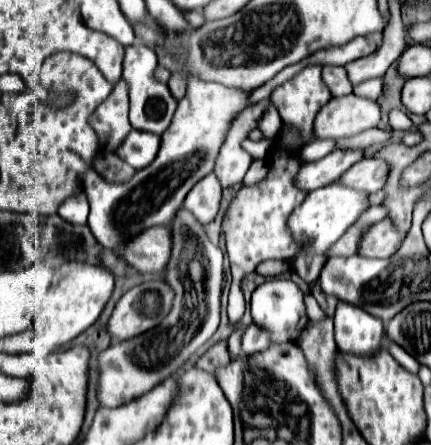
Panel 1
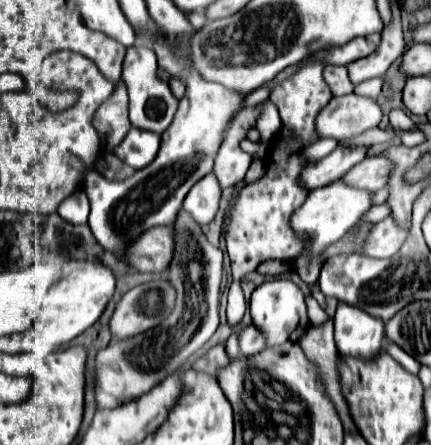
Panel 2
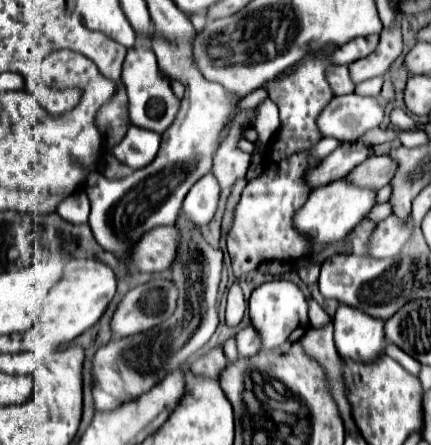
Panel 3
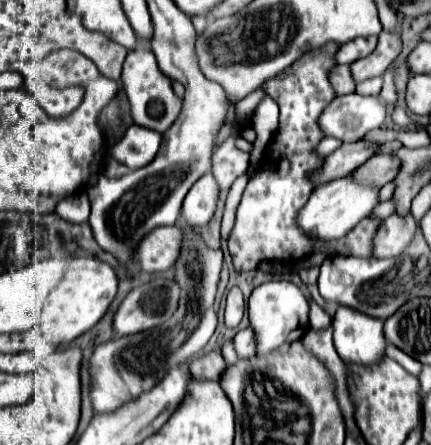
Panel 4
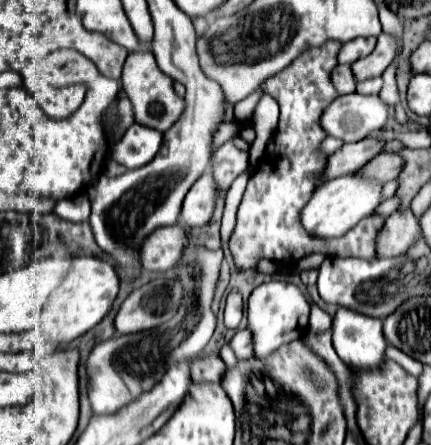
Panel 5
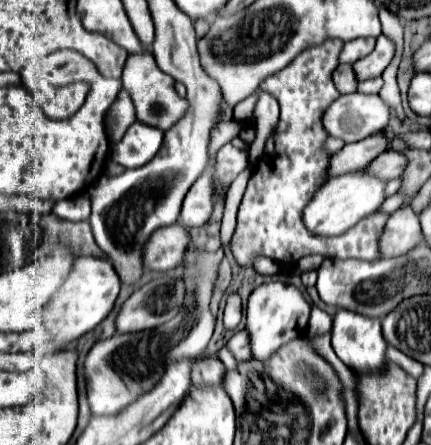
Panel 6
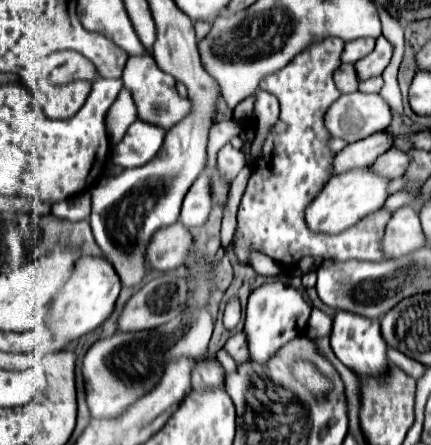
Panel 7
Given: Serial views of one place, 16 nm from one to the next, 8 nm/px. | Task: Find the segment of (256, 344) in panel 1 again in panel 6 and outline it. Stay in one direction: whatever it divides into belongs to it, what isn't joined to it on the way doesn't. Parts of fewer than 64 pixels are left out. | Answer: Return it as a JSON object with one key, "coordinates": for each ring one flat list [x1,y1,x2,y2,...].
{"coordinates":[[244,330,242,332,236,332,228,340,226,346,232,352,232,356,236,358,236,362,242,362,242,360,248,358,248,336,244,336]]}

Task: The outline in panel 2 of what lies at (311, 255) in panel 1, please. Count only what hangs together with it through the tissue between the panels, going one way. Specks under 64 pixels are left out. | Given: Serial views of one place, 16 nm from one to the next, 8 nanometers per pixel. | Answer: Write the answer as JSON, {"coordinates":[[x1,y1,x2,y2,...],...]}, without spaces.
{"coordinates":[[336,180,328,186,316,188,308,194,308,200,294,212,292,216,292,228,294,232,310,242,308,252,304,252,304,256,296,258,296,270,300,274,300,278,306,284,316,284,318,274,320,274,320,264,322,264,322,250,326,250,330,244,334,244,336,240,340,240,350,228,354,228,358,224,358,220,372,208,372,192,370,190,362,190,362,188,354,188,344,184,342,180]]}

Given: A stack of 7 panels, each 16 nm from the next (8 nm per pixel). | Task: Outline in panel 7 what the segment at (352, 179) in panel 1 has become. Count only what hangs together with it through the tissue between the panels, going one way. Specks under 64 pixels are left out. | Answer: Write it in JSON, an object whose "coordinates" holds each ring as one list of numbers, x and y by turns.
{"coordinates":[[390,148,388,152,384,152,384,156,380,156,376,162,374,162,374,168,388,176,388,178,398,178,402,174,406,174,408,166,412,162,412,156,406,152,406,150,400,150,400,148]]}

